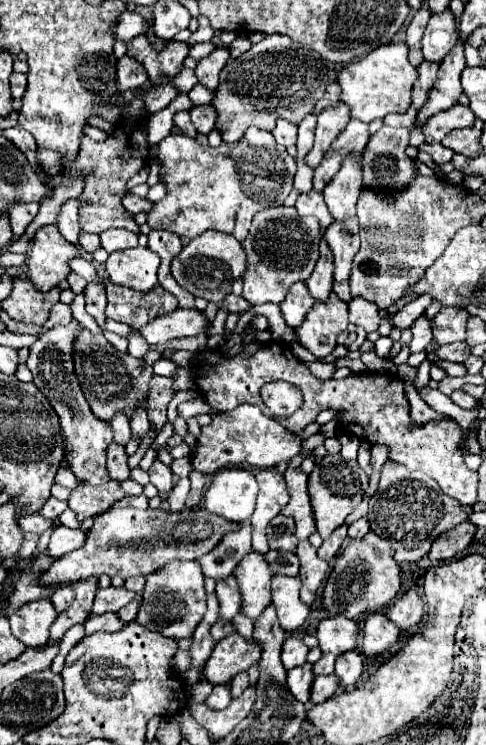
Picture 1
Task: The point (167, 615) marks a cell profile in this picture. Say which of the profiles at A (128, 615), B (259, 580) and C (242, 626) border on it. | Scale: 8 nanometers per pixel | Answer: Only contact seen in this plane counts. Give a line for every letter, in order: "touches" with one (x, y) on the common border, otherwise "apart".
A: touches (139, 606)
B: apart
C: apart

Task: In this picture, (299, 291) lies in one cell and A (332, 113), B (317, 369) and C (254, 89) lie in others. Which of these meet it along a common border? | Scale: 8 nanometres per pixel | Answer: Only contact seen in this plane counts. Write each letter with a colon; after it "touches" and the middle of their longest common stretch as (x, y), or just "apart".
A: apart
B: apart
C: apart

